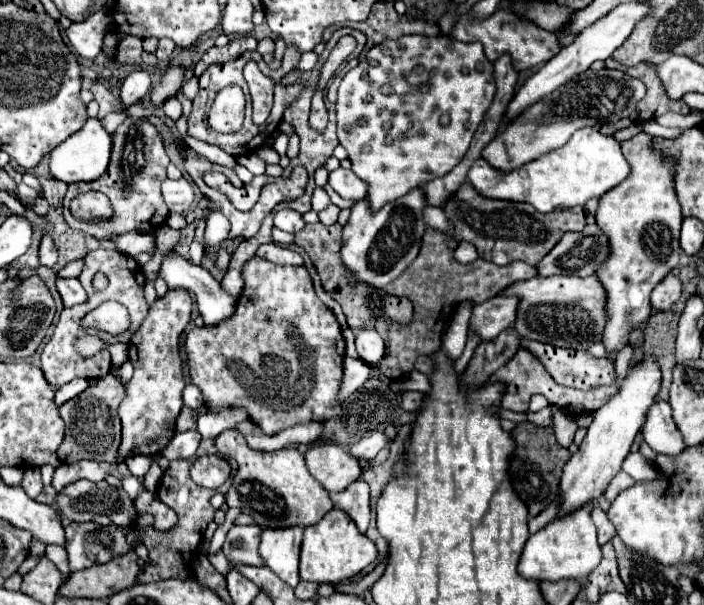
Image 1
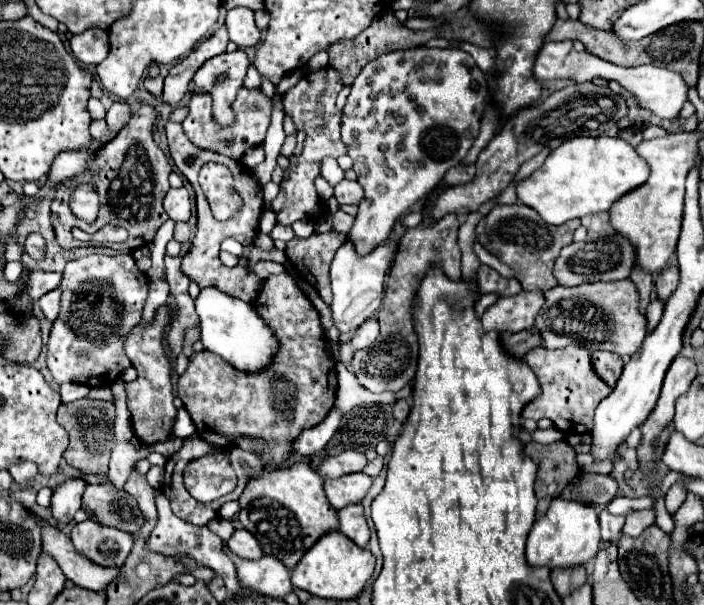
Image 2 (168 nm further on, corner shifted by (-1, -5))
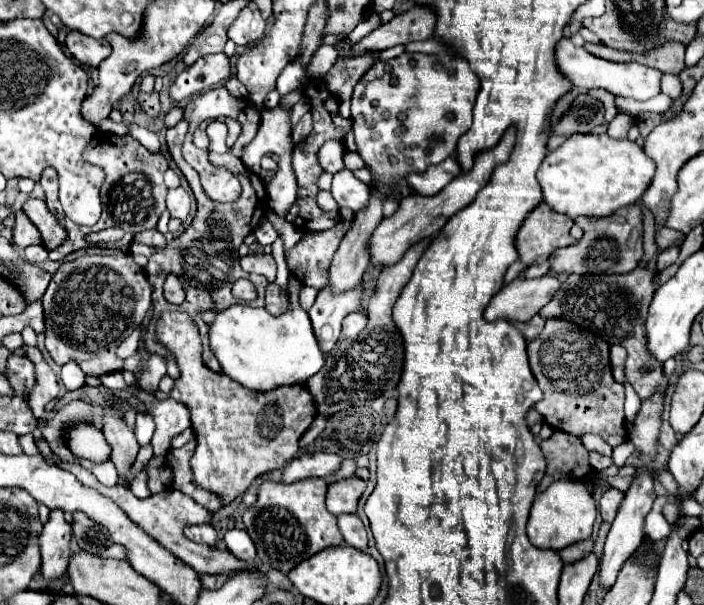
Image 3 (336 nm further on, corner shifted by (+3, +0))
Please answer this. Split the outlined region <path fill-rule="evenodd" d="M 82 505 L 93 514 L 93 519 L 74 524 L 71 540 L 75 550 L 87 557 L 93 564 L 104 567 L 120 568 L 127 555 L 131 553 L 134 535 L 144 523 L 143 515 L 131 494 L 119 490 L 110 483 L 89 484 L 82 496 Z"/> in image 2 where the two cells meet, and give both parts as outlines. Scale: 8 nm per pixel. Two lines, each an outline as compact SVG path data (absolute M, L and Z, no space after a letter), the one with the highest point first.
M110 483L89 484L82 505L102 526L112 526L135 535L144 523L143 515L131 494Z
M93 519L74 525L70 537L79 554L99 566L122 567L131 553L134 535L112 526L102 526Z

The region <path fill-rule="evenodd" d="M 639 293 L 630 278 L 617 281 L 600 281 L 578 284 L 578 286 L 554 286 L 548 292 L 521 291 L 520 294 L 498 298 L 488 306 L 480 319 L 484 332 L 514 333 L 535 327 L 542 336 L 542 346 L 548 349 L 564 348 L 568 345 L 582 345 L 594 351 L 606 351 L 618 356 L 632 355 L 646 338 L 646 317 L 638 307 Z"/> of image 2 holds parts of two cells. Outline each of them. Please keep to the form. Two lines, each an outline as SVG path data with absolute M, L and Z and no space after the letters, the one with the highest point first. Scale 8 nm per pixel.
M630 278L600 281L578 286L554 286L544 292L545 302L534 322L542 336L542 346L548 349L582 345L594 351L606 351L618 356L632 355L646 338L646 317L638 307L639 293Z
M540 291L500 297L483 313L480 319L483 330L514 333L531 329L544 302L544 292Z

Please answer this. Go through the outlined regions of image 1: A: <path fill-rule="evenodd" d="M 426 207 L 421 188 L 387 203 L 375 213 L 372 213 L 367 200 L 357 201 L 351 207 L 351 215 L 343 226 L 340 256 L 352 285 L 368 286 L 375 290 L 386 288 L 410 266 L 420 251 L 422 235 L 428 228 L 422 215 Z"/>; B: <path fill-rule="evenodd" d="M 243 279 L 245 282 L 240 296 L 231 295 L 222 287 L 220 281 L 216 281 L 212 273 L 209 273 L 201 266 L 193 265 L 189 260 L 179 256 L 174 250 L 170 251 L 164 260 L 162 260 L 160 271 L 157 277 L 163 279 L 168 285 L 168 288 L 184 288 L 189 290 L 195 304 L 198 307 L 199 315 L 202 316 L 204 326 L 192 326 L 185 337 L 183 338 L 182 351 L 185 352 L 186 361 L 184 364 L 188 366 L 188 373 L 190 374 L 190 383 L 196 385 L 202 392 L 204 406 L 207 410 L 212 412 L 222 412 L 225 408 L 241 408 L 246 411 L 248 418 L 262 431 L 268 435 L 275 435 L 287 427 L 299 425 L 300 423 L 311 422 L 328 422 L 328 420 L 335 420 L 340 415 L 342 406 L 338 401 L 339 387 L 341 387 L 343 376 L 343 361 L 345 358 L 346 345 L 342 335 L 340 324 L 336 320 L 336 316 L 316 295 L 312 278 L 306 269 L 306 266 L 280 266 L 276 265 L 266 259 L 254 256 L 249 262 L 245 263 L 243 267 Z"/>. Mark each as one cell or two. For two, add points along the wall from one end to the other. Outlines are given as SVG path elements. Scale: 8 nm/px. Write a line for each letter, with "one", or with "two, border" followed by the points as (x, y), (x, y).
A: one
B: two, border (239, 296), (236, 301), (235, 311), (231, 316), (215, 326), (204, 326)

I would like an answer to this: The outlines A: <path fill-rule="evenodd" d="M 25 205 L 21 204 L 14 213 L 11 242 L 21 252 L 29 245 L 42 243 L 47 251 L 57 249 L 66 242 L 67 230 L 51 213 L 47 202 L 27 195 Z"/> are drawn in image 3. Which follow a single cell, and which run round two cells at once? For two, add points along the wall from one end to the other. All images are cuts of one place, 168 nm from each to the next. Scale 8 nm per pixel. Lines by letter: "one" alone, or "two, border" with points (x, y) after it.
A: two, border (20, 205), (21, 210), (37, 229), (42, 242)

